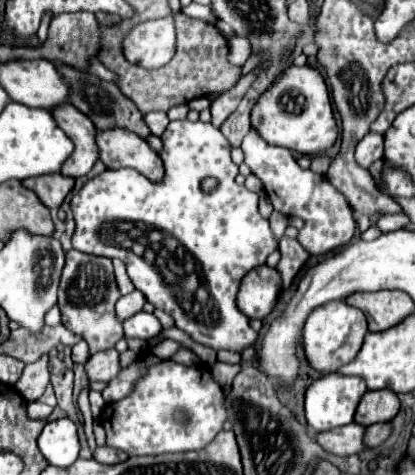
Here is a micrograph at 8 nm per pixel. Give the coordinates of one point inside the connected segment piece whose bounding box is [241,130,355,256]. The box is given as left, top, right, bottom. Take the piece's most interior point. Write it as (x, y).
(329, 224)

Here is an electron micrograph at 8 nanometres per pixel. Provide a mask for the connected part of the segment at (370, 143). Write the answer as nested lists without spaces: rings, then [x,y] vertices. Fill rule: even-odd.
[[[367,134],[359,144],[357,144],[357,150],[355,150],[355,160],[361,168],[369,168],[375,160],[381,160],[383,158],[383,136],[379,134]]]

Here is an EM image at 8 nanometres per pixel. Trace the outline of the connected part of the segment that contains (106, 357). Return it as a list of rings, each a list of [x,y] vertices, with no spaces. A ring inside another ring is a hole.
[[[115,348],[103,350],[93,354],[85,362],[85,374],[89,382],[101,380],[101,382],[111,382],[119,374],[119,352]]]

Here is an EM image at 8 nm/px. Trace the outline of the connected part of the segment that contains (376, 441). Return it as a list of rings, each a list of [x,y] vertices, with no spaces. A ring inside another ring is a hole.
[[[381,422],[381,424],[373,424],[367,428],[367,436],[365,436],[365,442],[369,448],[377,448],[381,446],[393,432],[393,426],[391,422]]]

